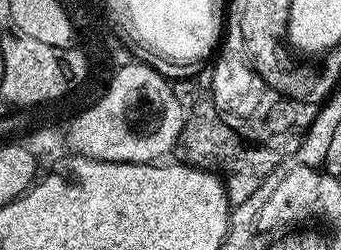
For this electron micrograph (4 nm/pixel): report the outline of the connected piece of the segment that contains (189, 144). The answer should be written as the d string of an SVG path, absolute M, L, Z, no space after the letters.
M202 67L194 77L198 95L196 103L185 116L184 125L172 150L173 158L177 162L189 166L216 167L219 163L229 173L225 180L225 191L231 206L245 206L252 201L252 197L261 187L268 176L284 158L293 158L300 148L302 137L297 131L279 133L267 145L243 143L239 135L222 121L211 90L213 87L213 71L210 67Z

